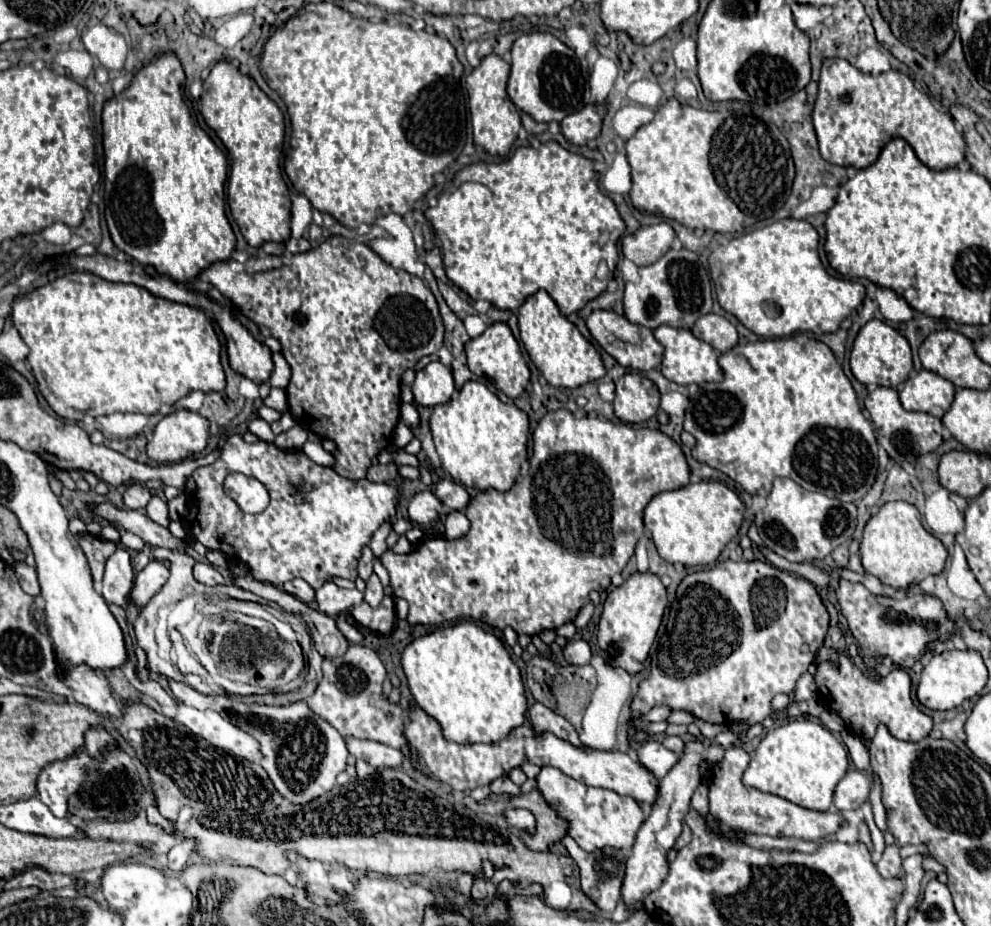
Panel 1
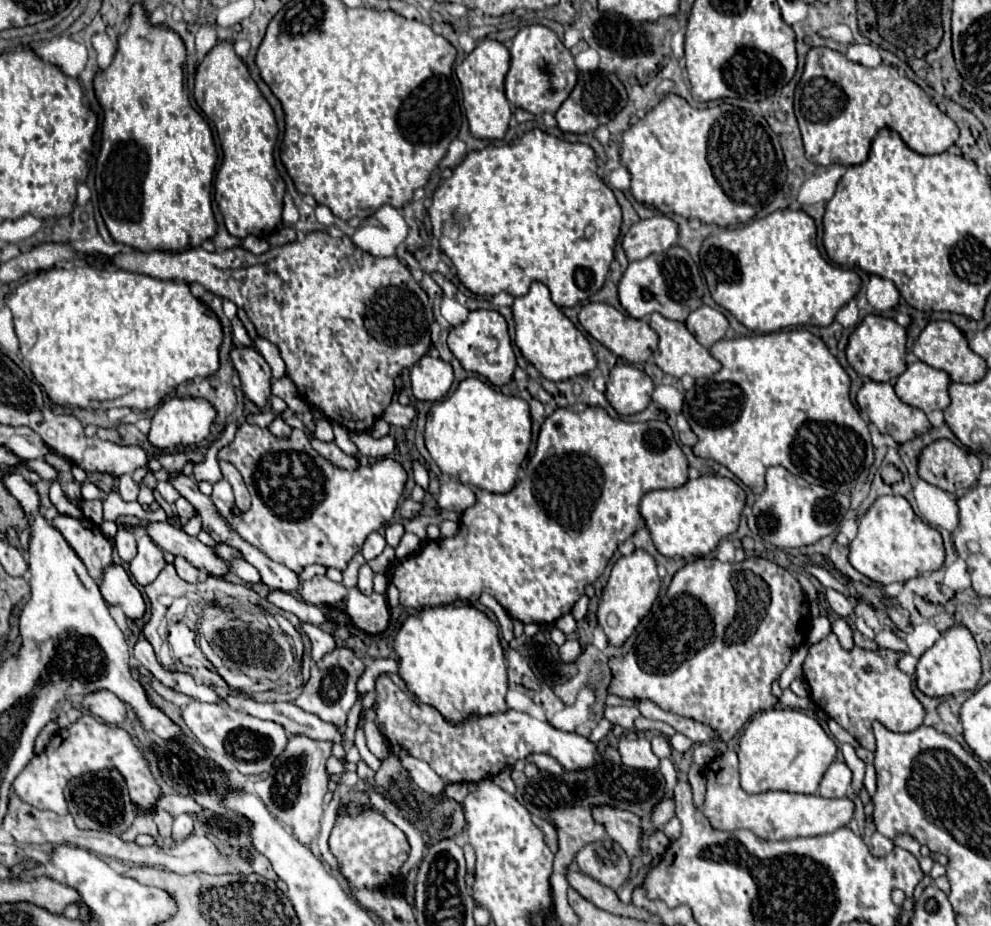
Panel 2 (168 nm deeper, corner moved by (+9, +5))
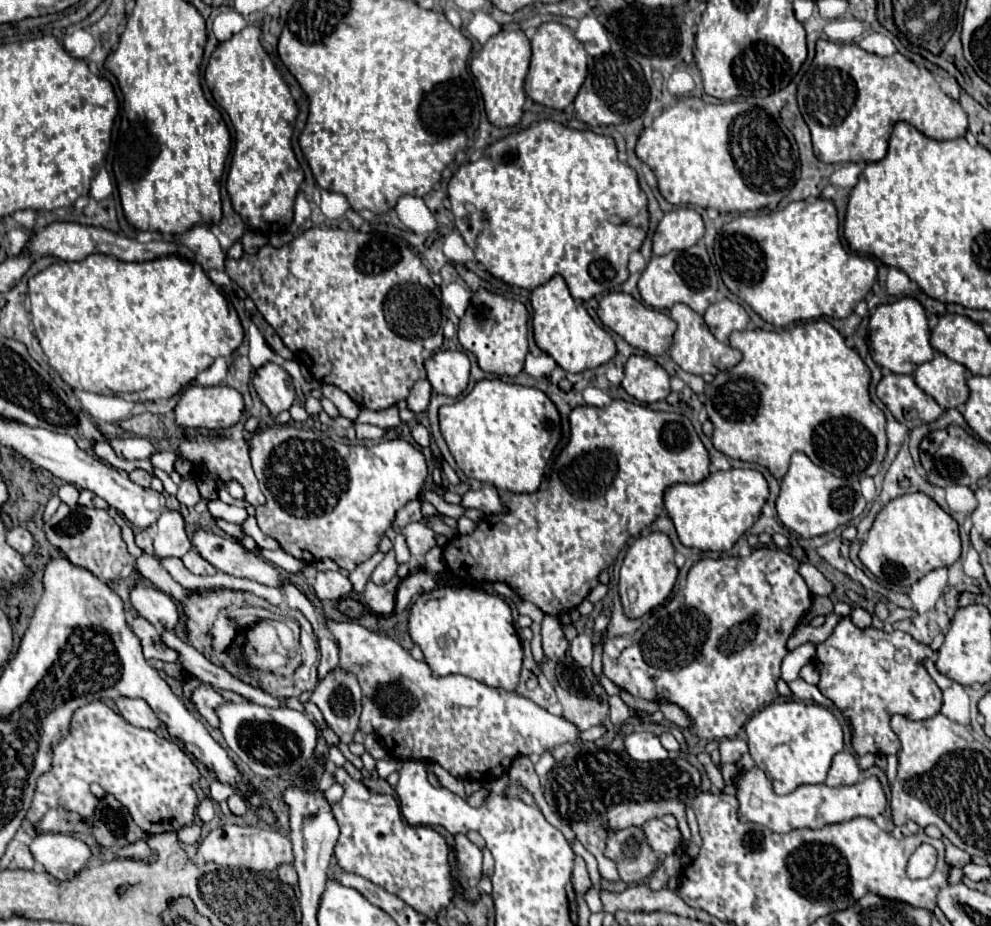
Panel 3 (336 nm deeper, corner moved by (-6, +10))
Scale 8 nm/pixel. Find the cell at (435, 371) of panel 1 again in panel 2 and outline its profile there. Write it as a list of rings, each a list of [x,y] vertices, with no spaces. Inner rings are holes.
[[[423,356],[411,368],[411,392],[417,400],[441,400],[453,382],[453,368],[451,364],[443,362],[441,358]]]

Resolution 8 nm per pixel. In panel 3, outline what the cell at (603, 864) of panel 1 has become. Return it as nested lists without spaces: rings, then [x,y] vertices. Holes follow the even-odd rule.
[[[628,827],[610,835],[604,855],[616,863],[618,875],[624,883],[638,883],[656,869],[658,857],[648,847],[640,827]]]

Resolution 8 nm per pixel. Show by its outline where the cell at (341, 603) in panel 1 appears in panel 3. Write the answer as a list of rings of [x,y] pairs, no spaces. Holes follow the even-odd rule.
[[[318,571],[314,591],[320,601],[338,601],[352,593],[352,583],[346,573],[342,571]]]

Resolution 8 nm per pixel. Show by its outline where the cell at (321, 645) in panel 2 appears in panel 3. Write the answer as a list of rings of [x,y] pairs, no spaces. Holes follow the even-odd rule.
[[[328,635],[318,641],[318,649],[320,649],[318,679],[322,679],[326,673],[330,673],[332,669],[338,667],[338,647],[336,647],[336,641]]]

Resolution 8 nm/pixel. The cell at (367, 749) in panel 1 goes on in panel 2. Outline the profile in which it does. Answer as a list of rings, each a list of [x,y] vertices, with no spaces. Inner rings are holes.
[[[227,694],[223,698],[229,708],[247,712],[251,716],[263,718],[263,720],[273,720],[281,724],[291,736],[307,736],[311,740],[331,740],[331,742],[343,742],[341,734],[333,724],[325,724],[321,718],[297,708],[291,702],[273,702],[273,704],[259,704],[251,698],[237,696],[237,694]]]

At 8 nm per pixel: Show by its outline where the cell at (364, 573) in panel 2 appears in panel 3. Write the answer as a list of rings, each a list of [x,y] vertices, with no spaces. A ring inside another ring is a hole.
[[[388,551],[386,557],[382,559],[382,563],[374,569],[372,581],[374,581],[376,585],[388,583],[388,581],[396,575],[396,569],[398,569],[398,563],[396,563],[396,559],[394,559],[394,551]]]

